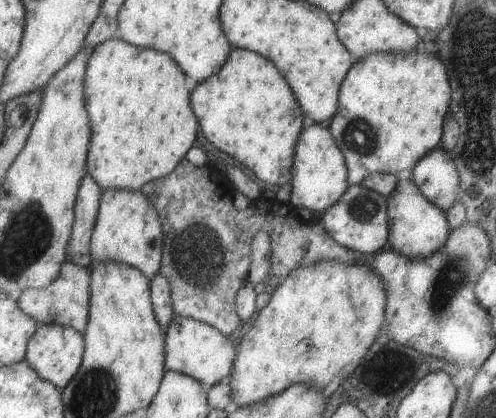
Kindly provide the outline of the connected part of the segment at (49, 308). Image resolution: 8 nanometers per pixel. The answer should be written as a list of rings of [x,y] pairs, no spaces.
[[[70,261],[62,263],[59,273],[45,287],[23,290],[16,299],[23,313],[30,315],[38,327],[41,324],[56,323],[69,326],[79,333],[85,331],[88,320],[88,305],[90,298],[90,269]]]

